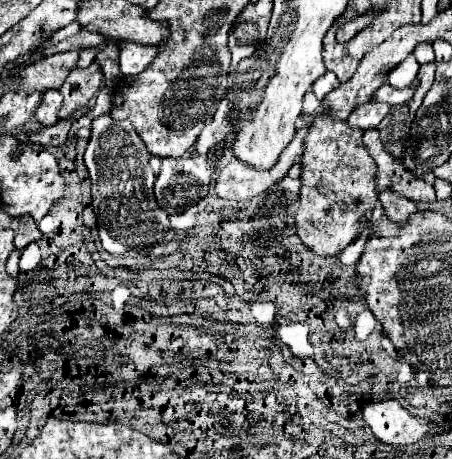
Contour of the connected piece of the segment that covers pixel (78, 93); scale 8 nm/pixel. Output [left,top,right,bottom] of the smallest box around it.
[59,62,103,118]

